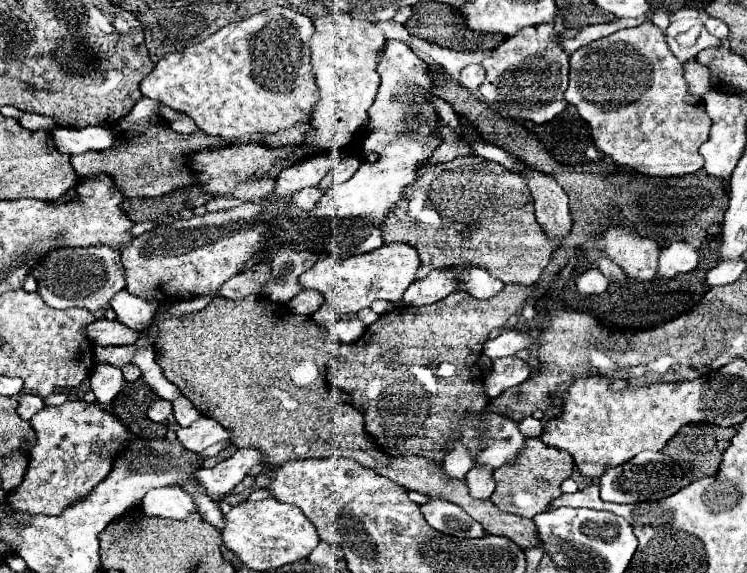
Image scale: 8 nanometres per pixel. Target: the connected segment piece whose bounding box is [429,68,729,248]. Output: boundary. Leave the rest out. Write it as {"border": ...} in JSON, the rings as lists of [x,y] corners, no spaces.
{"border":[[[429,68],[429,78],[433,80],[431,94],[443,98],[457,114],[465,116],[481,132],[483,140],[501,146],[509,154],[535,166],[535,170],[547,172],[557,180],[569,196],[573,218],[565,246],[579,248],[589,234],[597,236],[611,224],[635,228],[641,236],[657,240],[661,248],[675,240],[687,240],[695,248],[701,248],[707,236],[719,234],[719,224],[723,222],[723,212],[729,204],[727,180],[709,176],[705,170],[673,178],[649,178],[629,166],[615,164],[609,156],[603,156],[603,152],[595,148],[587,124],[579,120],[581,116],[571,106],[547,124],[533,124],[499,116],[489,104],[455,82],[443,68]]]}

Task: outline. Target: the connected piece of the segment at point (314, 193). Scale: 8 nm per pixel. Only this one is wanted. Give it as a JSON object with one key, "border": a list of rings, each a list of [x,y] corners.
{"border":[[[313,186],[313,188],[305,188],[305,190],[301,190],[301,192],[297,192],[293,198],[291,198],[291,202],[295,204],[295,206],[299,206],[299,208],[303,208],[303,210],[311,210],[315,204],[317,204],[317,200],[321,198],[321,188],[319,186]]]}

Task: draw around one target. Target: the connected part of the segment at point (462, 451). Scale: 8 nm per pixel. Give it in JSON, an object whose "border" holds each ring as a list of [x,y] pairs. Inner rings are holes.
{"border":[[[455,440],[443,458],[443,468],[449,476],[455,476],[457,479],[463,479],[463,476],[473,468],[475,460],[473,454],[467,450],[467,446],[461,440]]]}

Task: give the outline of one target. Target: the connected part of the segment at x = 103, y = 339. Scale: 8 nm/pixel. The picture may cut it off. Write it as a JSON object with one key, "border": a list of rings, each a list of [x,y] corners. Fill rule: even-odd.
{"border":[[[105,318],[95,320],[95,324],[87,328],[87,334],[95,346],[131,346],[141,338],[141,332],[127,328],[117,320],[109,322]]]}

